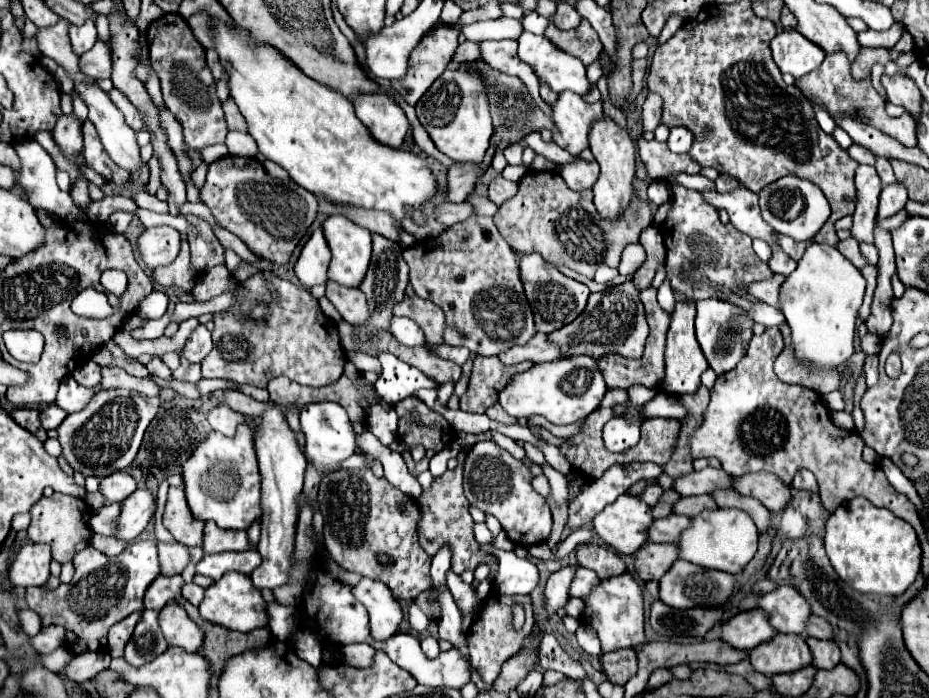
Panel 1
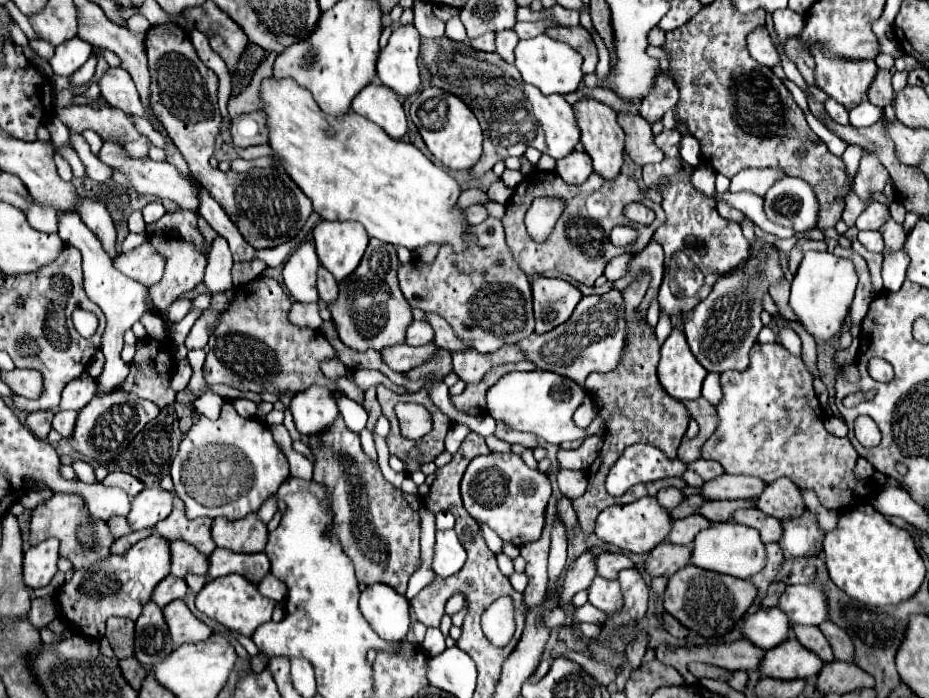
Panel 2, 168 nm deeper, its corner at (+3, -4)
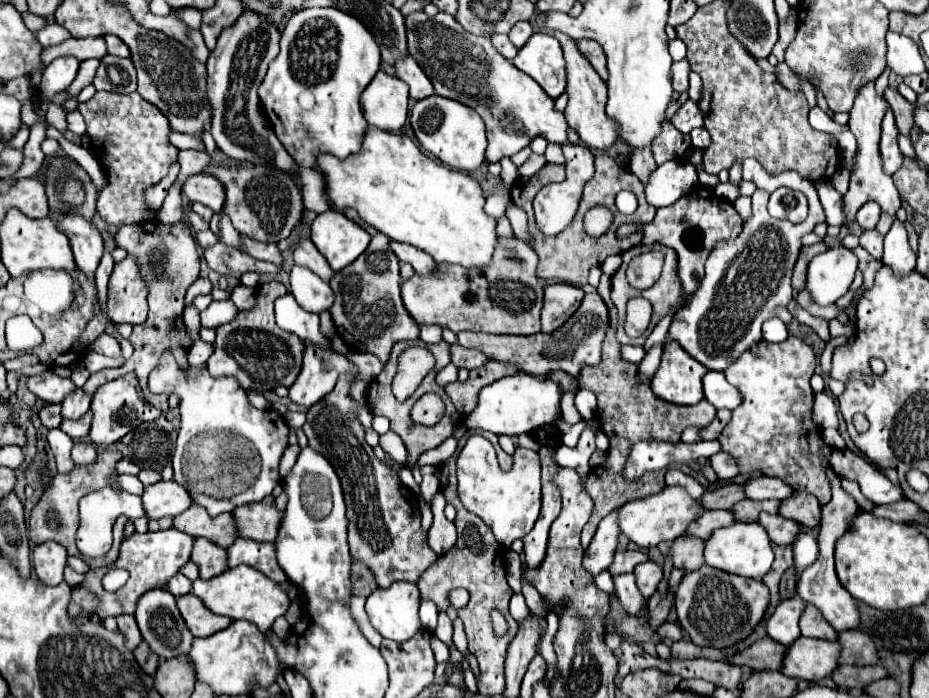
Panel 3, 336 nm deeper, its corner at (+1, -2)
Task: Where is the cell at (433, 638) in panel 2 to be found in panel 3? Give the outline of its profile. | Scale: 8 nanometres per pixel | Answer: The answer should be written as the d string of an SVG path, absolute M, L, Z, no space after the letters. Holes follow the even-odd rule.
M422 601L420 603L420 621L422 621L422 627L426 631L434 633L436 623L438 623L438 611L436 611L436 605L432 601Z

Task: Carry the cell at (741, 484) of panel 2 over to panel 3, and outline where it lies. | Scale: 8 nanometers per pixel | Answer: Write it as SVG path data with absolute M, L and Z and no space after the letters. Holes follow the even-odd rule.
M756 477L756 479L748 479L744 483L744 493L748 499L788 499L792 495L792 487L788 487L784 481L776 479L776 477Z

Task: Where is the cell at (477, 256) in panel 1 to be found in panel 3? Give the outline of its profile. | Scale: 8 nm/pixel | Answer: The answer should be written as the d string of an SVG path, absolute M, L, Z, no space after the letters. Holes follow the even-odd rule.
M498 237L492 261L486 267L466 269L438 263L430 275L414 273L402 281L402 299L418 325L438 323L454 333L484 331L492 335L534 335L540 331L542 283L536 277L538 255L516 237Z

